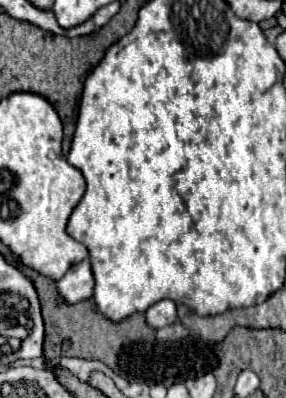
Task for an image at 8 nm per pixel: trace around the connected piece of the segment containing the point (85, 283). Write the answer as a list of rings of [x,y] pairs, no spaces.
[[[81,261],[73,265],[59,281],[57,281],[57,291],[65,299],[65,303],[73,305],[79,301],[85,301],[93,295],[93,273],[89,261]]]

